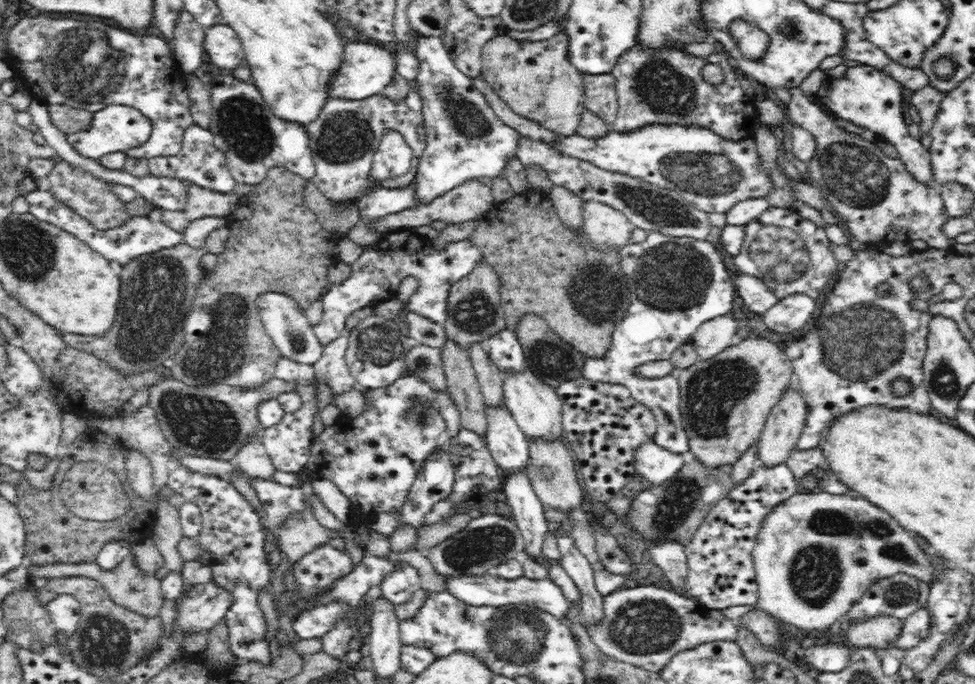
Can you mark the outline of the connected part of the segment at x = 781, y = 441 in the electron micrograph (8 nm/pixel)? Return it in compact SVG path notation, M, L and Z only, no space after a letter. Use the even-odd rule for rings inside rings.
M786 386L772 407L759 436L760 461L768 466L786 463L802 434L808 416L808 403L802 391Z

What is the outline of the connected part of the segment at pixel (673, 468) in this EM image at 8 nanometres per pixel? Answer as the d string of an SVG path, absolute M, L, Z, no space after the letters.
M655 442L642 445L637 455L637 473L647 478L653 486L664 484L675 477L690 459L688 453L672 452Z

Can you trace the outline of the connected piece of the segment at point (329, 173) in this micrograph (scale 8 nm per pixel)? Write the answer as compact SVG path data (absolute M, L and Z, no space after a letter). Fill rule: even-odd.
M416 90L408 92L400 100L390 100L381 94L355 101L329 97L320 116L306 125L317 171L313 184L332 202L350 203L356 199L369 184L366 178L369 176L372 155L377 150L382 133L393 128L404 135L413 150L412 164L408 172L401 176L385 178L380 182L380 186L388 189L409 186L415 180L427 143L420 110L422 99Z

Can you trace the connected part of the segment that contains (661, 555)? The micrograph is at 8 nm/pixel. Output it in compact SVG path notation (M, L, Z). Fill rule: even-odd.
M656 543L648 546L654 562L662 572L672 588L683 592L690 574L685 547L673 543Z

